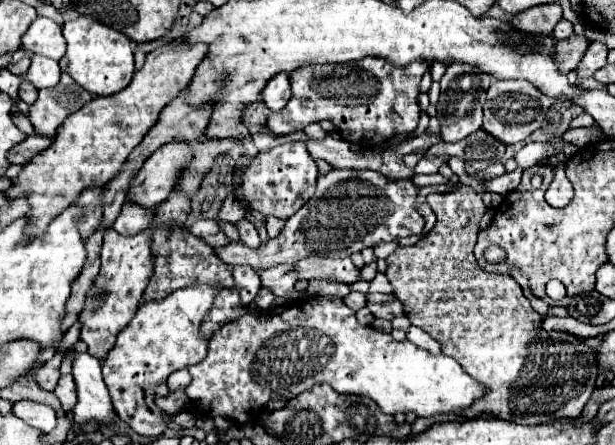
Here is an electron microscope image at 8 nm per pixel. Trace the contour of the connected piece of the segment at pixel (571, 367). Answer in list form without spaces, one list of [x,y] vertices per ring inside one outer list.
[[[457,185],[449,193],[431,193],[427,195],[427,203],[437,215],[435,227],[417,245],[397,247],[387,257],[387,277],[395,289],[395,297],[403,303],[411,325],[427,331],[441,345],[445,355],[457,359],[465,373],[487,389],[487,393],[475,401],[467,413],[459,415],[465,419],[493,415],[507,421],[529,415],[579,417],[597,381],[597,361],[593,349],[575,335],[543,331],[541,315],[531,309],[519,283],[511,275],[493,275],[479,267],[473,247],[477,243],[479,217],[483,217],[487,207],[473,187]]]

